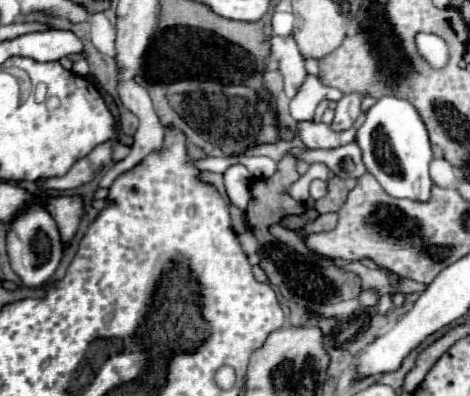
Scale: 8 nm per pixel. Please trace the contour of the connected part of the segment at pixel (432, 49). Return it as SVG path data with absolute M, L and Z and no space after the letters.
M418 34L416 36L416 46L418 46L418 52L434 68L442 68L448 62L448 46L438 36L434 36L434 34Z

